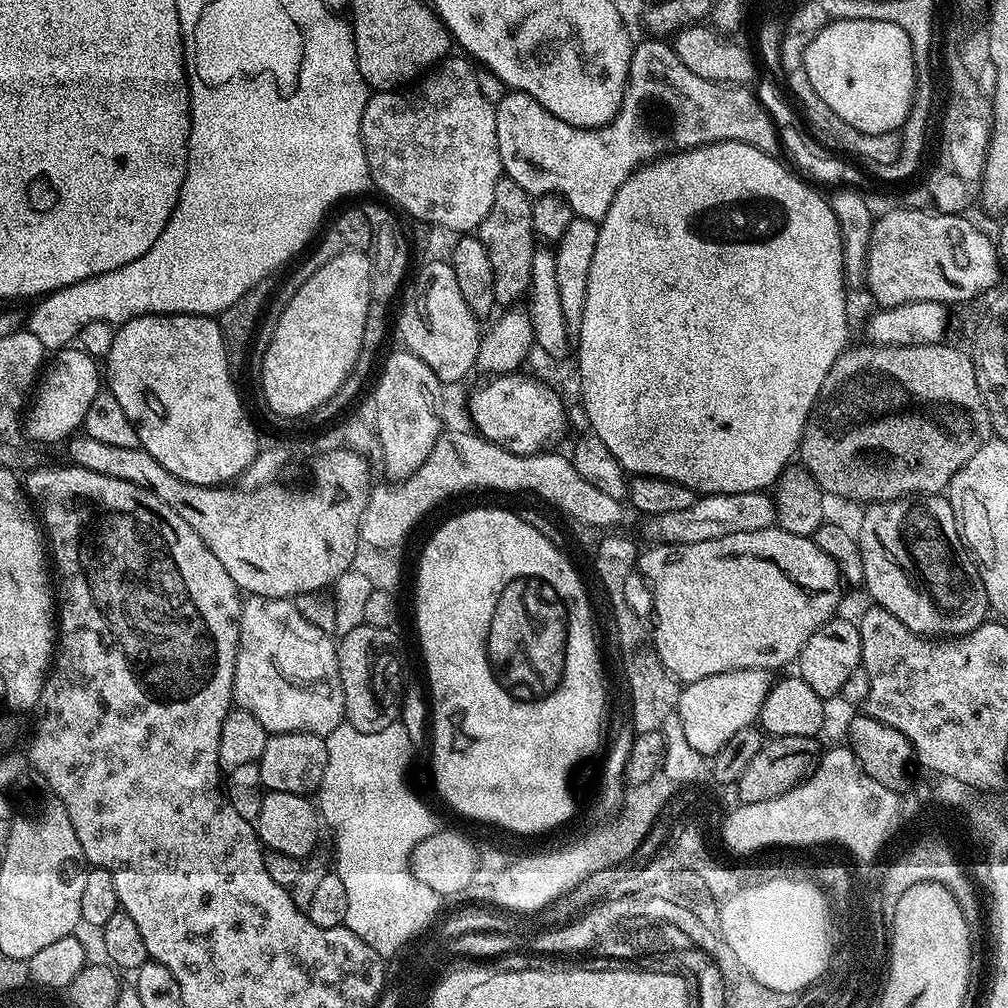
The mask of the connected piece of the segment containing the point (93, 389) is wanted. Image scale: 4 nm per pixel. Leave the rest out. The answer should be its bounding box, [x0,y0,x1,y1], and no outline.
[22,346,102,441]

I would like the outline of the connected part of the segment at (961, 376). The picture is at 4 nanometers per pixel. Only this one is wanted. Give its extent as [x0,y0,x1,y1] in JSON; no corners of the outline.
[798,342,989,506]

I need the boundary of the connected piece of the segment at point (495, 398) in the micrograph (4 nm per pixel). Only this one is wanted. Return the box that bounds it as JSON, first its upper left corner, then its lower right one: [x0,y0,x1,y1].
[468,371,569,456]

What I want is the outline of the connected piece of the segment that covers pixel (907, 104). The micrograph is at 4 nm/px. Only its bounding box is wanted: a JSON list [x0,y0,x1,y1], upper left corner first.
[804,20,918,135]

